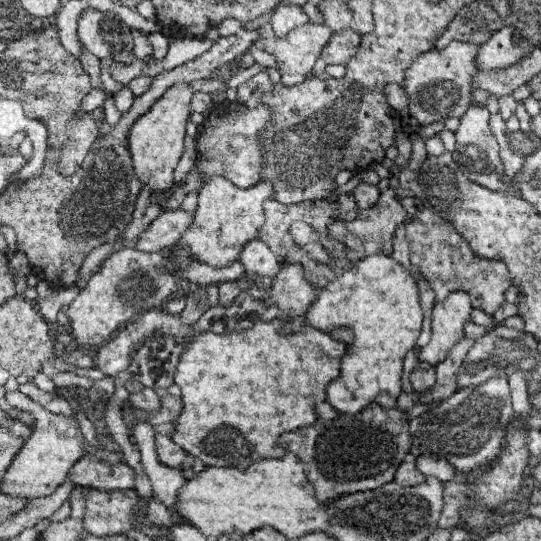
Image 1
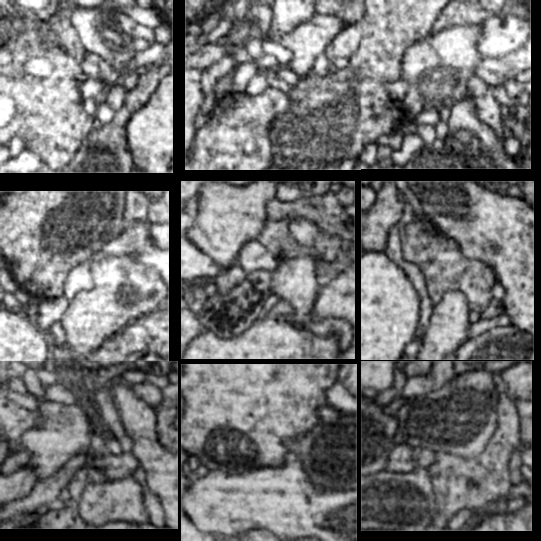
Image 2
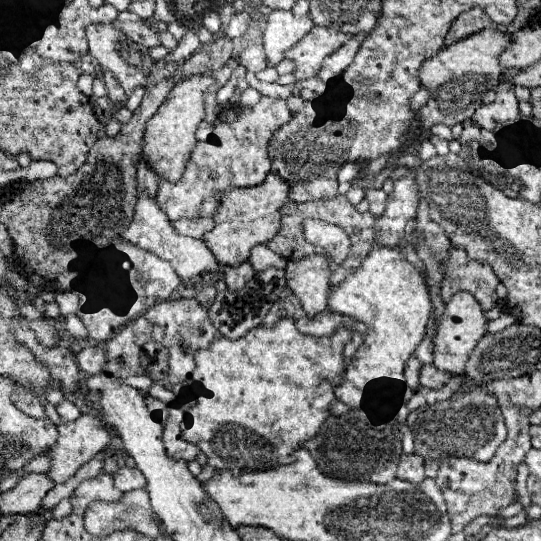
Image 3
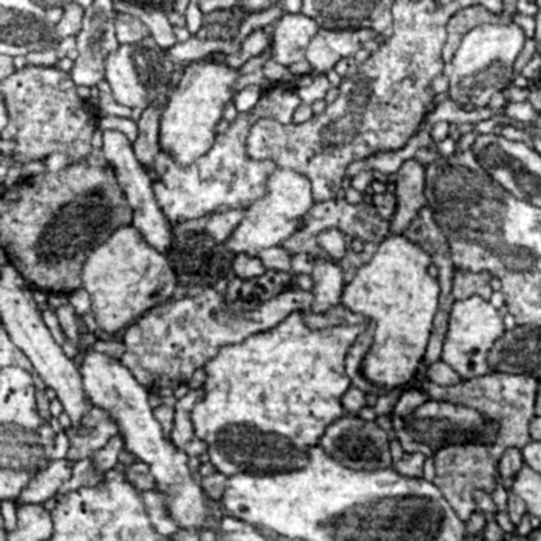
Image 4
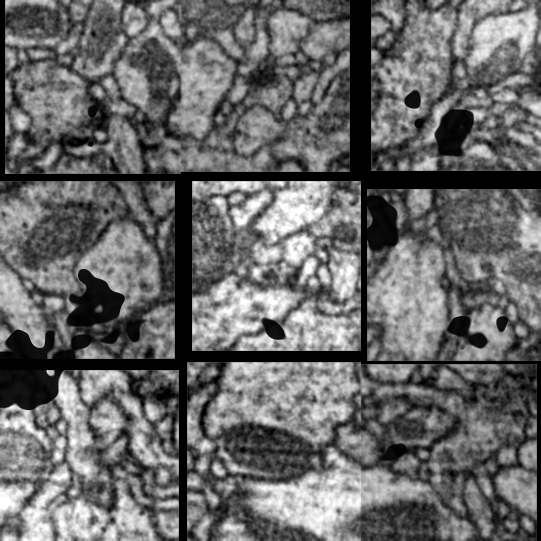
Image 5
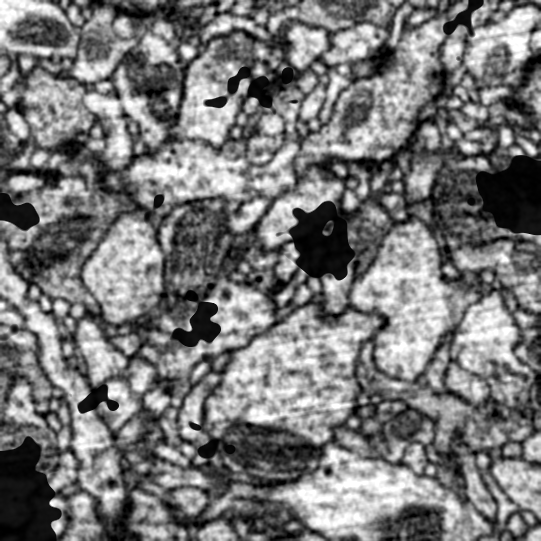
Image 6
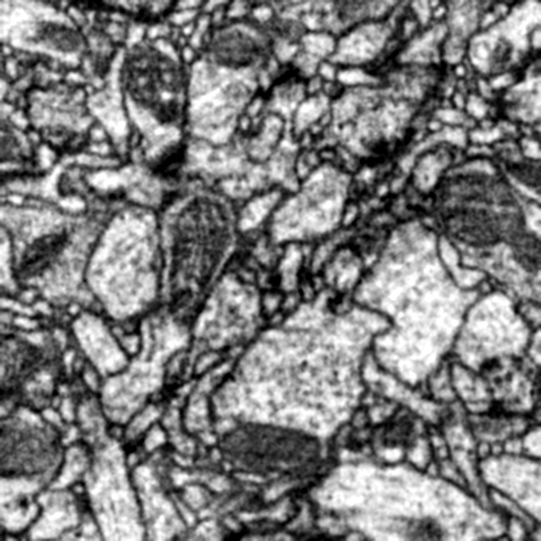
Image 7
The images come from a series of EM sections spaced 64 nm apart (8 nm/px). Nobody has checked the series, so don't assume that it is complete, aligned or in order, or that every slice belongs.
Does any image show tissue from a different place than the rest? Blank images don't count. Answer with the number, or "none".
none

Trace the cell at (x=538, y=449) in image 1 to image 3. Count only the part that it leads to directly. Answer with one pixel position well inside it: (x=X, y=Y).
(x=540, y=438)

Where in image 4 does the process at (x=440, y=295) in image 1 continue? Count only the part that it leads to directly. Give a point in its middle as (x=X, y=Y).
(x=465, y=284)

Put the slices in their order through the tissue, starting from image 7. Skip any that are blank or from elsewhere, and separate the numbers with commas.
7, 6, 5, 4, 3, 2, 1

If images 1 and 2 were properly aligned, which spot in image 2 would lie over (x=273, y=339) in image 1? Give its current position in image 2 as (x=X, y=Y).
(x=267, y=337)

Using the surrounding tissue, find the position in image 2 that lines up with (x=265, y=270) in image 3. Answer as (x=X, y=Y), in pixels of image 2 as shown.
(x=259, y=268)

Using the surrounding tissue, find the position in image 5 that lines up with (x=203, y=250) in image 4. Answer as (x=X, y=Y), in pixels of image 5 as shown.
(x=215, y=240)

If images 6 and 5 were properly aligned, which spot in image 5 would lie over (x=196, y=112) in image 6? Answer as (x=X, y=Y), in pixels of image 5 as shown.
(x=185, y=103)

